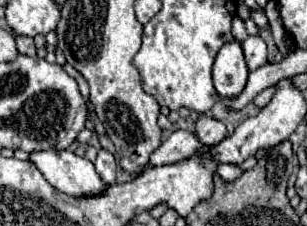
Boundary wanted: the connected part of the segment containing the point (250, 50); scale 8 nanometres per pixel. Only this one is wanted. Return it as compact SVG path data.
M260 35L248 37L246 41L242 41L242 49L246 55L246 65L250 71L266 65L266 43L262 41Z

